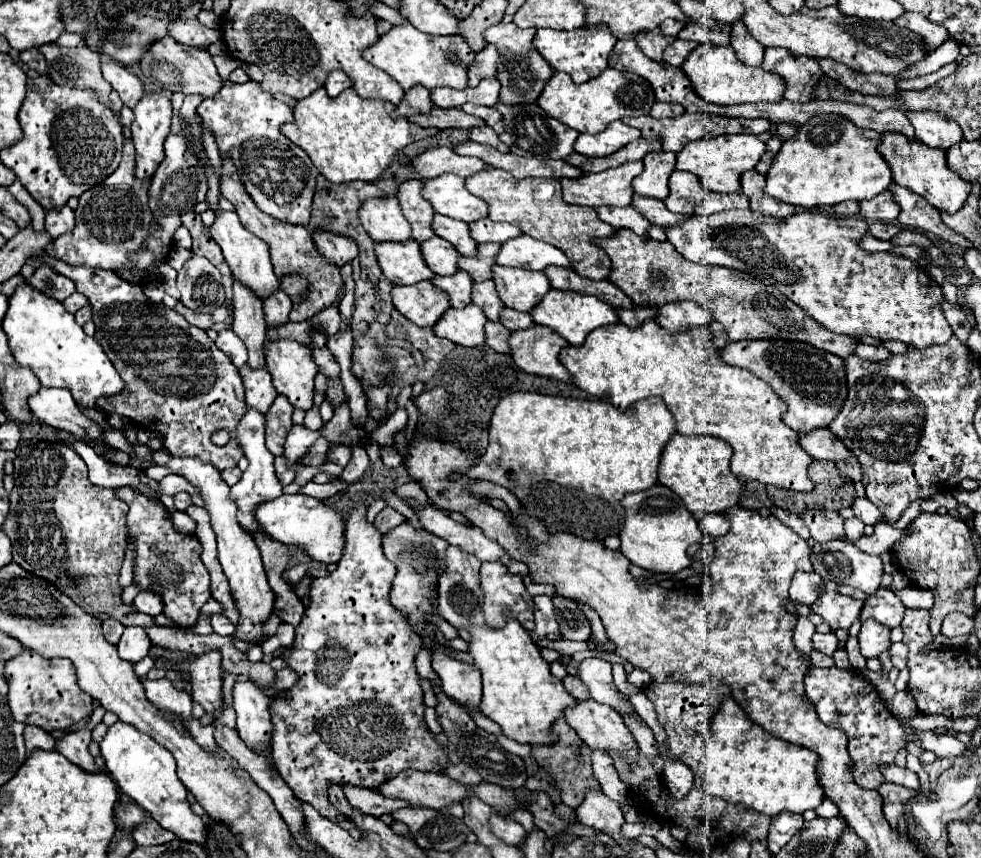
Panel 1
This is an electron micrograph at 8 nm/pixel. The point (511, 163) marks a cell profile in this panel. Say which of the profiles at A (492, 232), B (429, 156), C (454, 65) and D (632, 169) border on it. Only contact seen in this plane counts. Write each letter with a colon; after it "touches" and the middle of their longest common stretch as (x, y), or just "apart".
A: apart
B: touches (471, 156)
C: apart
D: touches (572, 177)

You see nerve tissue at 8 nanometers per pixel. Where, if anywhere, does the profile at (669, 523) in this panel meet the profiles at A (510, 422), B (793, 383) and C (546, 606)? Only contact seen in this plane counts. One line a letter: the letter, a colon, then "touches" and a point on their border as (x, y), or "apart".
A: touches (623, 506)
B: apart
C: apart

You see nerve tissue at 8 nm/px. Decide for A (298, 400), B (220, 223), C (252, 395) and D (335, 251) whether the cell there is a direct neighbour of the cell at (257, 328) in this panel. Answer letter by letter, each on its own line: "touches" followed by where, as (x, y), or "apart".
A: touches (264, 356)
B: touches (248, 287)
C: touches (254, 368)
D: apart

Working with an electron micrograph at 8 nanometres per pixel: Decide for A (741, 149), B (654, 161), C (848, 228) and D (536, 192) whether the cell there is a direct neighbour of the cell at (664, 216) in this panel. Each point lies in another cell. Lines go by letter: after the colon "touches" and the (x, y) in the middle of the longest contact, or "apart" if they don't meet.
A: apart
B: touches (649, 196)
C: touches (678, 224)
D: apart

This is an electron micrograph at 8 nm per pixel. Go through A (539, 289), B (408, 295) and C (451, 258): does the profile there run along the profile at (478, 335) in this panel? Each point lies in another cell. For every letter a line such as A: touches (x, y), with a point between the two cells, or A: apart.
A: apart
B: touches (441, 316)
C: apart

